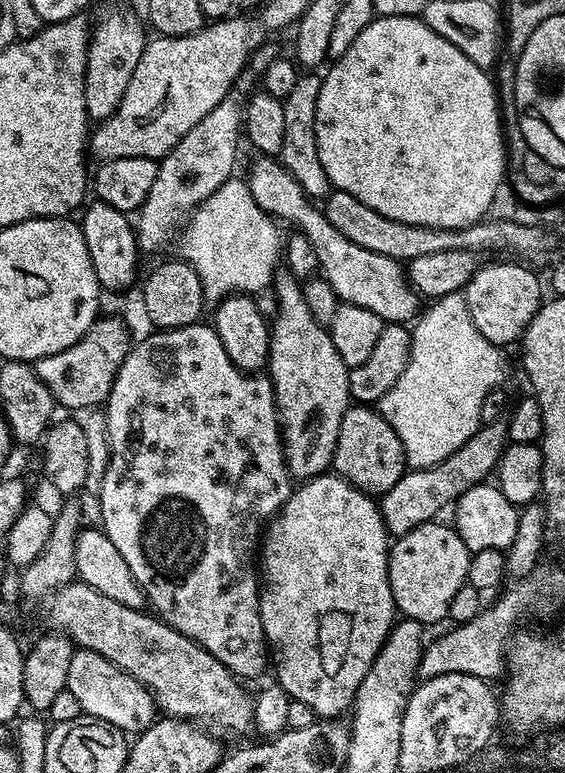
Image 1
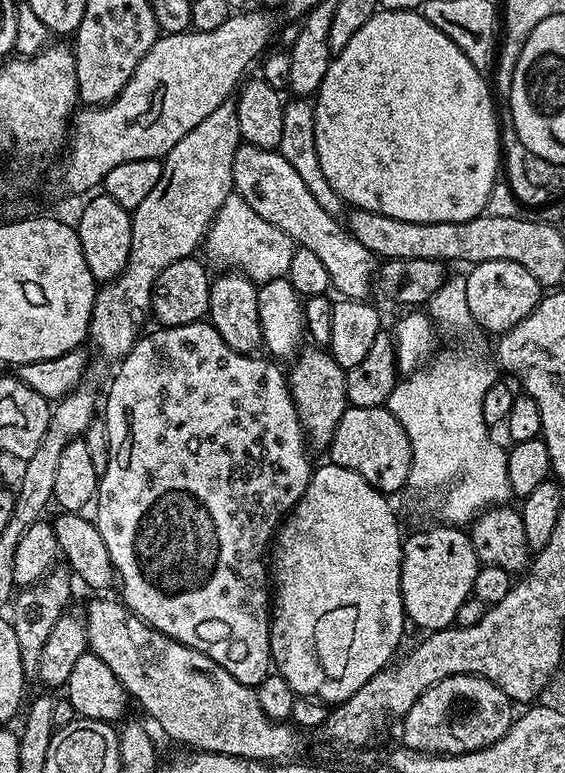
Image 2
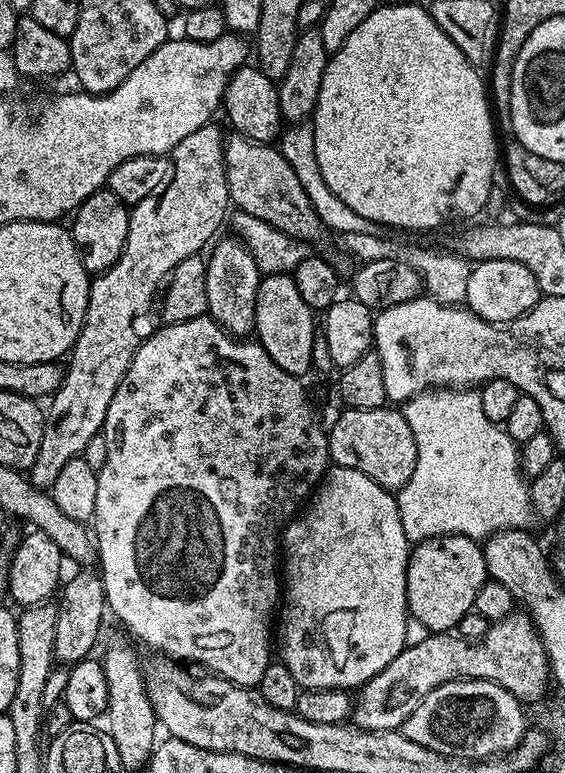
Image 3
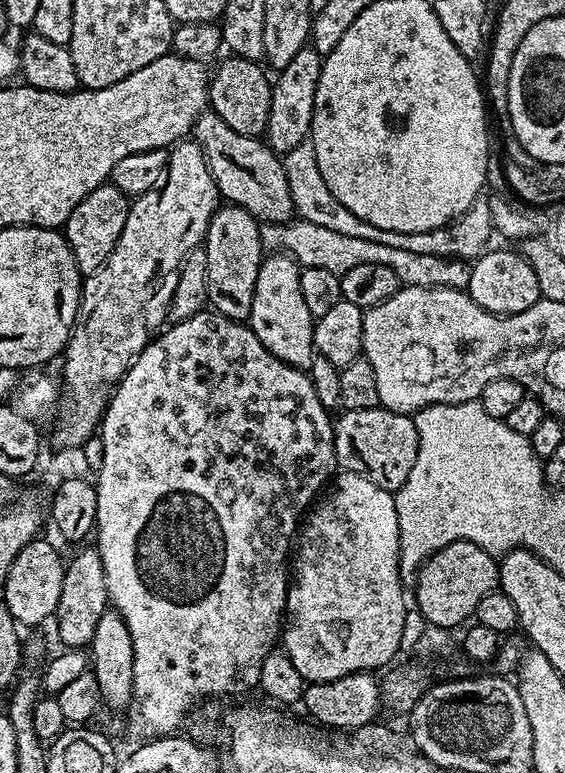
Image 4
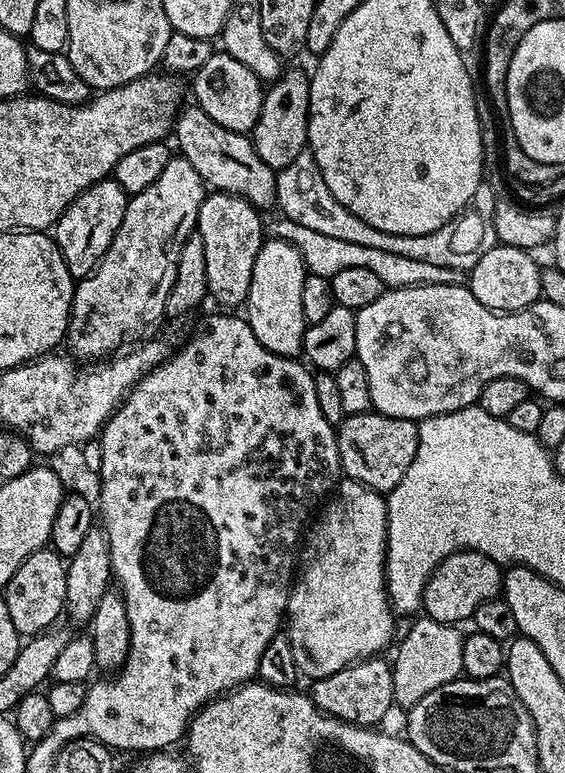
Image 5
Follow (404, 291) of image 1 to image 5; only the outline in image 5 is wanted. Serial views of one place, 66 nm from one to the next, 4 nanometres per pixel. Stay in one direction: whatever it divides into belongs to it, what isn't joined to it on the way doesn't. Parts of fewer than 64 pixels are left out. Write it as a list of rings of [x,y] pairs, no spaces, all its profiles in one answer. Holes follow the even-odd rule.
[[[198,106],[185,107],[174,121],[174,137],[179,155],[198,170],[209,189],[217,192],[229,192],[246,202],[250,202],[257,210],[272,208],[276,202],[276,172],[258,158],[251,139],[243,132],[226,130],[226,126],[218,126]]]

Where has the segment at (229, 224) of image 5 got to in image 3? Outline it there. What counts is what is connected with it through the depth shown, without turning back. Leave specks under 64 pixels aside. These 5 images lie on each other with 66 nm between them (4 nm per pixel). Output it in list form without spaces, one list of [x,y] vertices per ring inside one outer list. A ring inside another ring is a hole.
[[[235,235],[225,240],[217,239],[206,256],[207,315],[211,316],[225,332],[237,338],[248,338],[255,333],[255,303],[262,279],[260,267],[254,262],[248,247]]]

